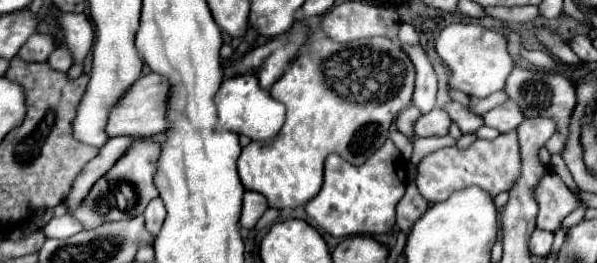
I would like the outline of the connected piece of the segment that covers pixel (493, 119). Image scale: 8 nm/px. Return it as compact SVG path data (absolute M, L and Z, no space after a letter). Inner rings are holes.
M507 100L505 104L499 104L497 108L489 110L483 118L485 118L485 124L491 128L497 128L499 132L511 132L521 124L523 114L517 108L517 104Z

